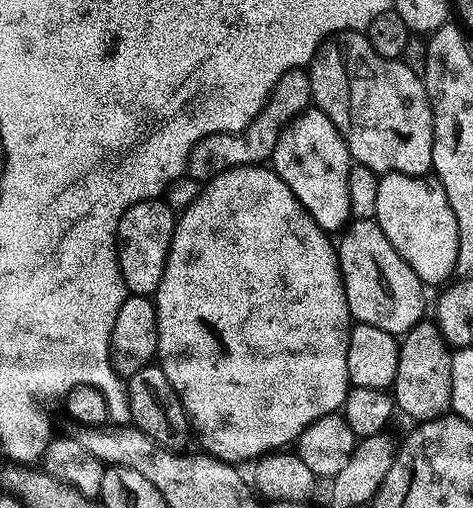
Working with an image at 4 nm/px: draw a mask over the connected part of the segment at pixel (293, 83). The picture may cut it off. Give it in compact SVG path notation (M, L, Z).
M296 67L283 73L283 77L279 77L275 89L269 94L264 109L253 118L249 127L240 133L208 135L194 145L185 166L187 174L198 181L208 181L226 171L228 167L252 167L272 160L275 141L279 141L281 131L312 103L313 94L308 70Z

